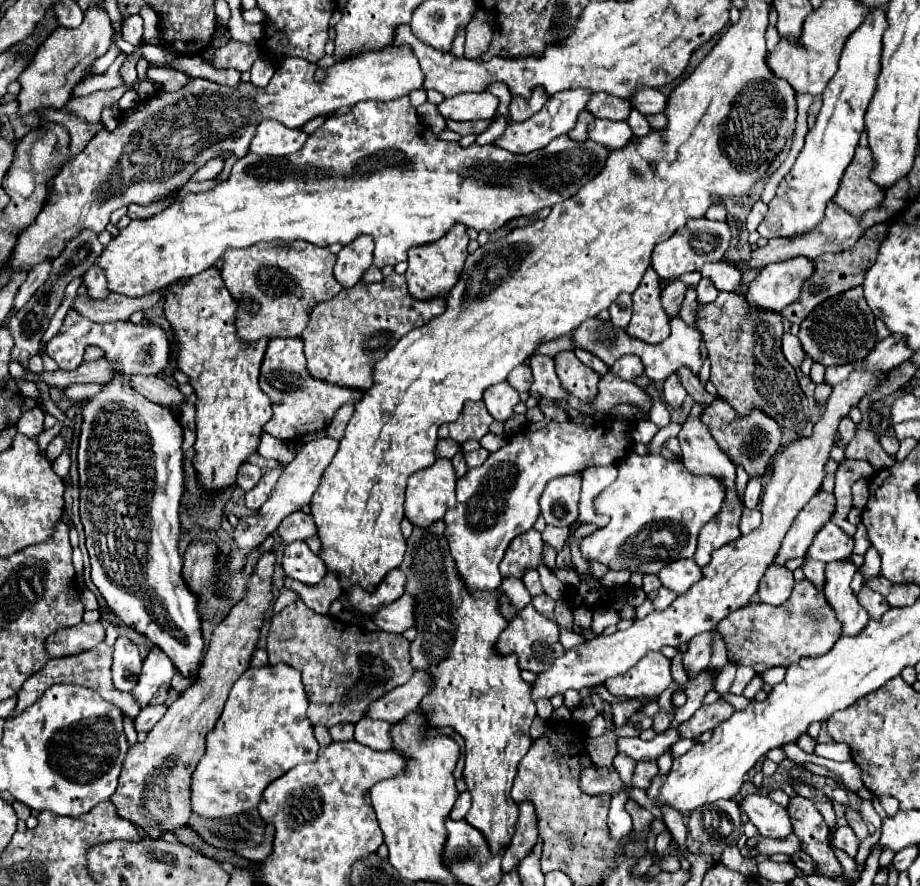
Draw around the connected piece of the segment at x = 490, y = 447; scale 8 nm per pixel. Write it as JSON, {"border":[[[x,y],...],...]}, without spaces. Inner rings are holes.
{"border":[[[487,433],[481,441],[481,447],[483,449],[487,449],[489,453],[493,453],[493,451],[497,451],[497,449],[501,449],[505,443],[507,443],[507,439],[505,437],[501,437],[501,435],[493,435],[493,433]]]}

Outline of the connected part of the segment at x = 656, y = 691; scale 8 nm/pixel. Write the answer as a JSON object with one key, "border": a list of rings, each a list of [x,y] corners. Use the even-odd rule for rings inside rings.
{"border":[[[651,651],[627,673],[607,679],[605,687],[611,695],[659,697],[671,683],[671,659],[659,651]]]}

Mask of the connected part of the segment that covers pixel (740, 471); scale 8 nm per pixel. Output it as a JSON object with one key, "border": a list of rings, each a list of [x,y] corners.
{"border":[[[737,466],[735,484],[737,487],[737,493],[739,497],[741,497],[741,501],[743,501],[743,495],[748,481],[749,476],[747,475],[746,471],[741,466]]]}

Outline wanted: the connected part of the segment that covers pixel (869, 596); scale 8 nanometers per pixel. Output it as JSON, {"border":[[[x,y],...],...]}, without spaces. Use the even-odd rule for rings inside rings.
{"border":[[[865,585],[861,587],[857,599],[859,599],[861,607],[869,613],[869,617],[871,617],[871,619],[877,619],[877,621],[879,621],[879,617],[883,617],[883,613],[885,613],[887,609],[891,609],[891,607],[887,605],[887,601],[885,601],[883,595],[875,593],[873,589],[867,589]]]}

